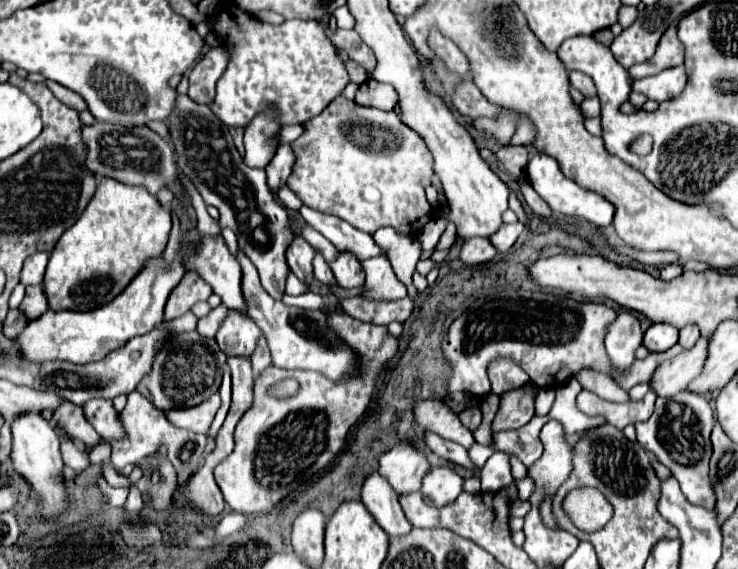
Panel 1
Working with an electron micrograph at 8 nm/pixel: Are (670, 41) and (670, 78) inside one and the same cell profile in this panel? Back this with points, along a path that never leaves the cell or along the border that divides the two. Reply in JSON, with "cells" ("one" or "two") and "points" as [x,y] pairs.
{"cells":"two","points":[[633,81],[658,75],[665,69],[671,69],[671,67],[678,67],[684,64]]}

